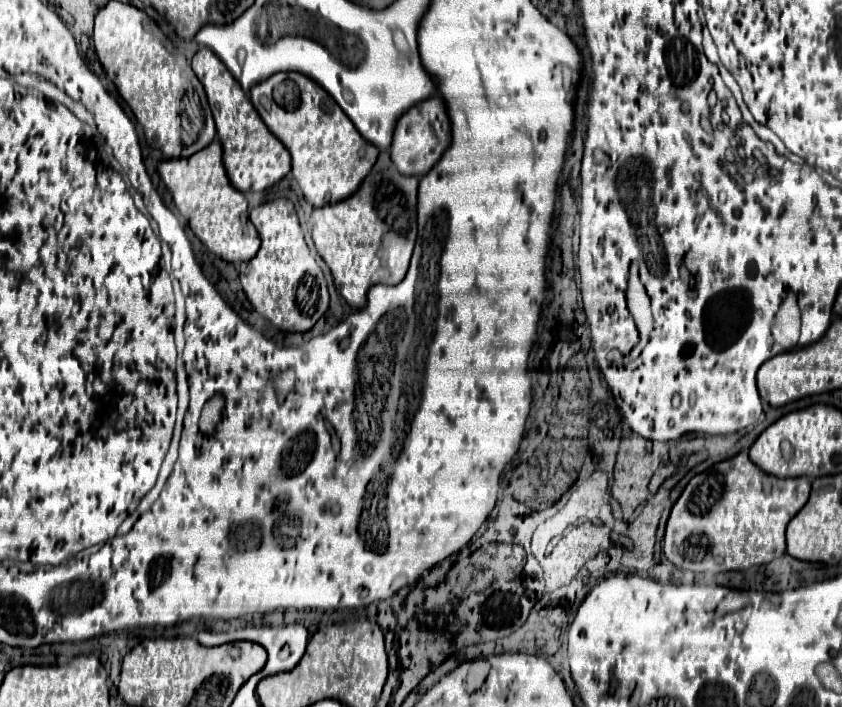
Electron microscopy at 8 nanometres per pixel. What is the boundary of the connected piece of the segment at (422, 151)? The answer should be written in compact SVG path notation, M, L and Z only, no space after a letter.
M432 96L402 114L394 126L394 138L390 144L390 158L400 174L422 178L444 154L450 144L450 120L440 96Z

